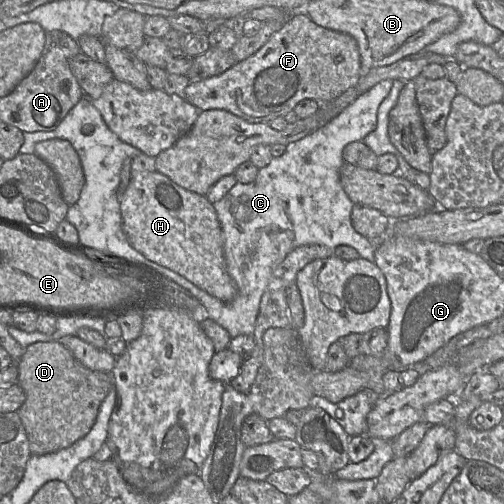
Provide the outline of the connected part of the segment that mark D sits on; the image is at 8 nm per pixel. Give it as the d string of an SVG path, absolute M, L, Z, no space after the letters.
M59 341L29 345L17 363L18 384L25 393L25 401L17 412L31 455L45 455L66 448L91 430L101 403L114 385L112 372L85 367Z

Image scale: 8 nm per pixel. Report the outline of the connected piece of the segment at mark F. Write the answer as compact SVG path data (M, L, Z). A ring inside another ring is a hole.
M302 10L293 13L285 22L283 27L275 32L271 37L267 40L267 42L252 56L247 59L235 63L228 70L223 72L220 75L212 76L200 81L191 81L186 89L186 99L196 106L200 111L210 110L210 109L223 109L231 112L232 114L241 117L242 119L250 122L250 123L269 123L270 121L276 119L277 117L286 115L289 111L293 110L294 107L304 99L314 99L318 102L329 102L340 95L342 95L346 90L351 87L356 87L360 78L362 76L362 68L361 68L361 60L360 60L360 52L358 48L358 44L356 40L342 32L333 31L331 29L324 28L322 26L317 25L312 19Z

